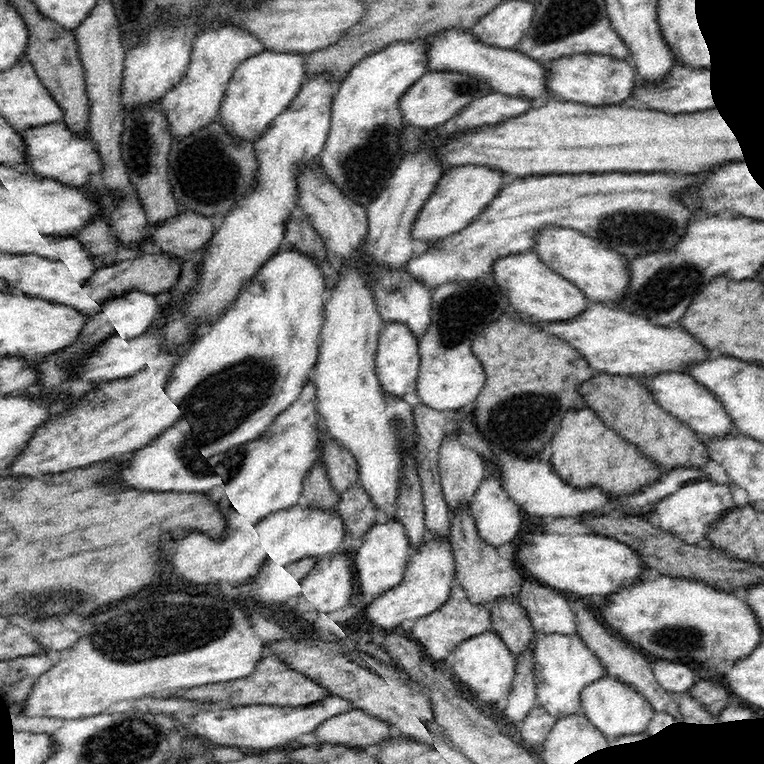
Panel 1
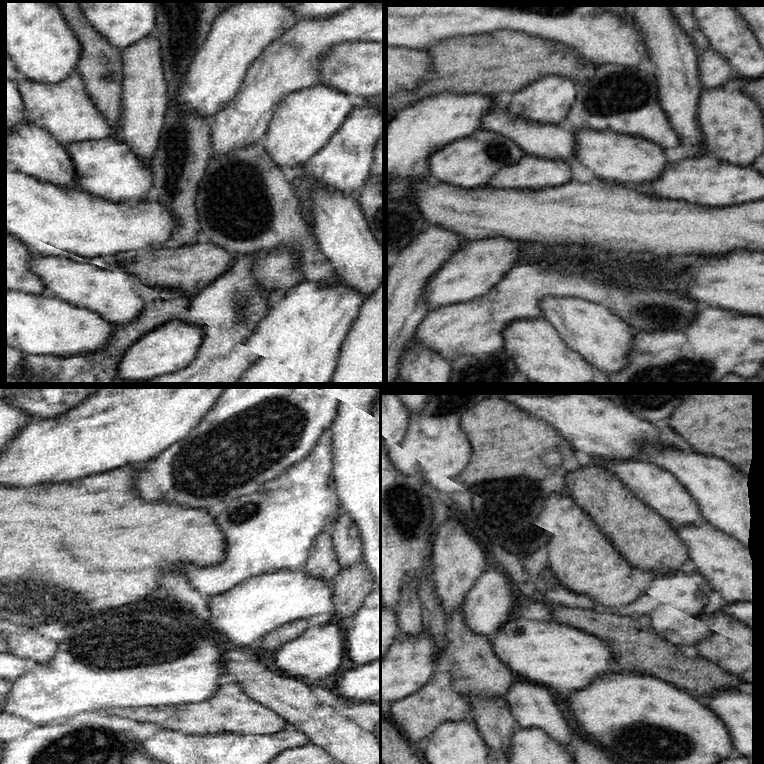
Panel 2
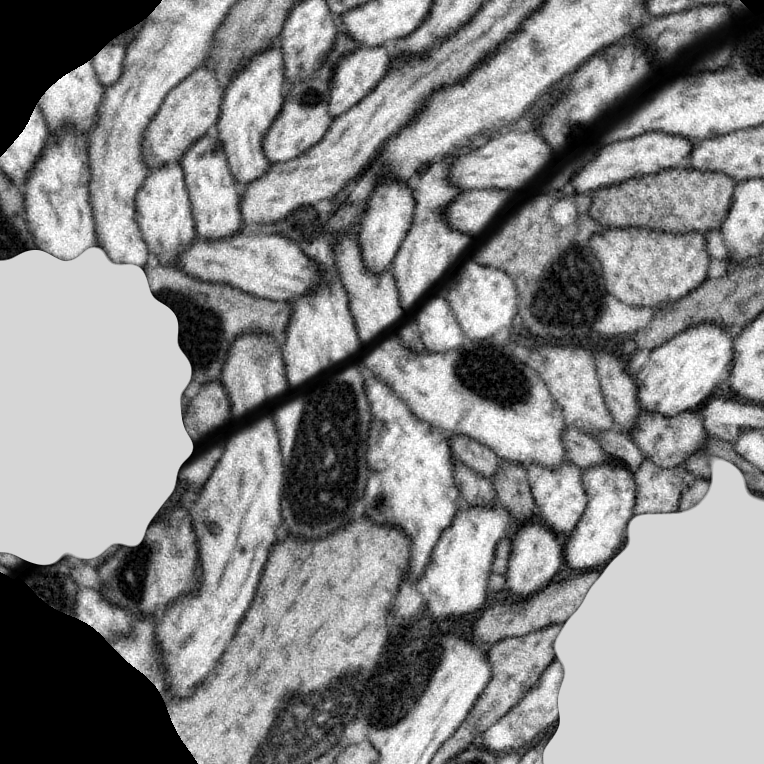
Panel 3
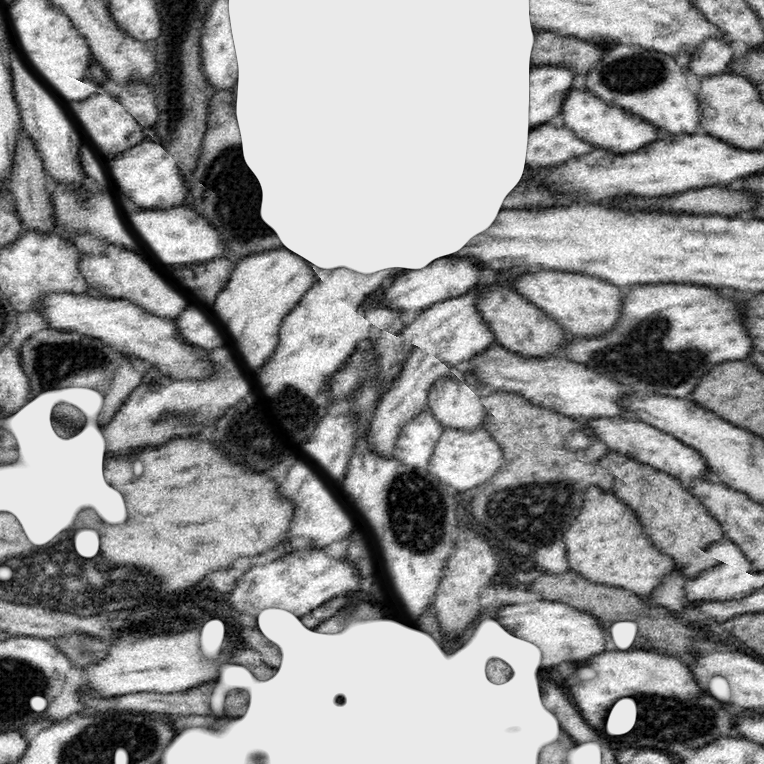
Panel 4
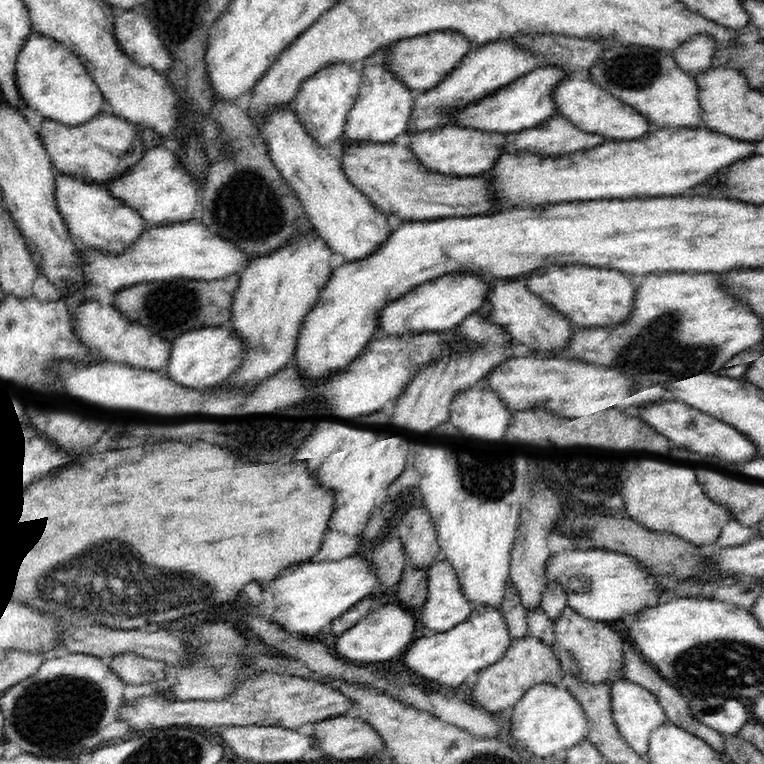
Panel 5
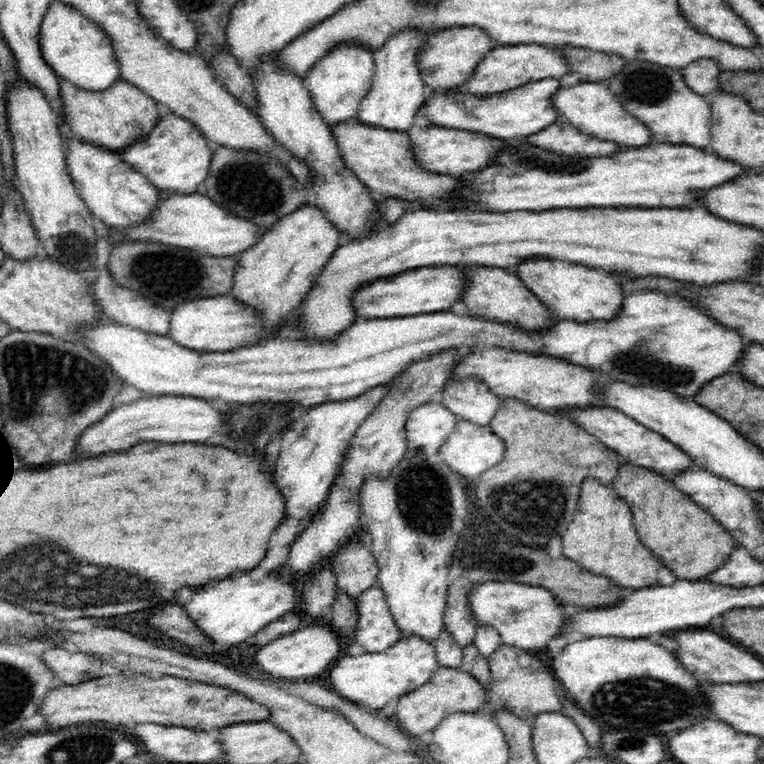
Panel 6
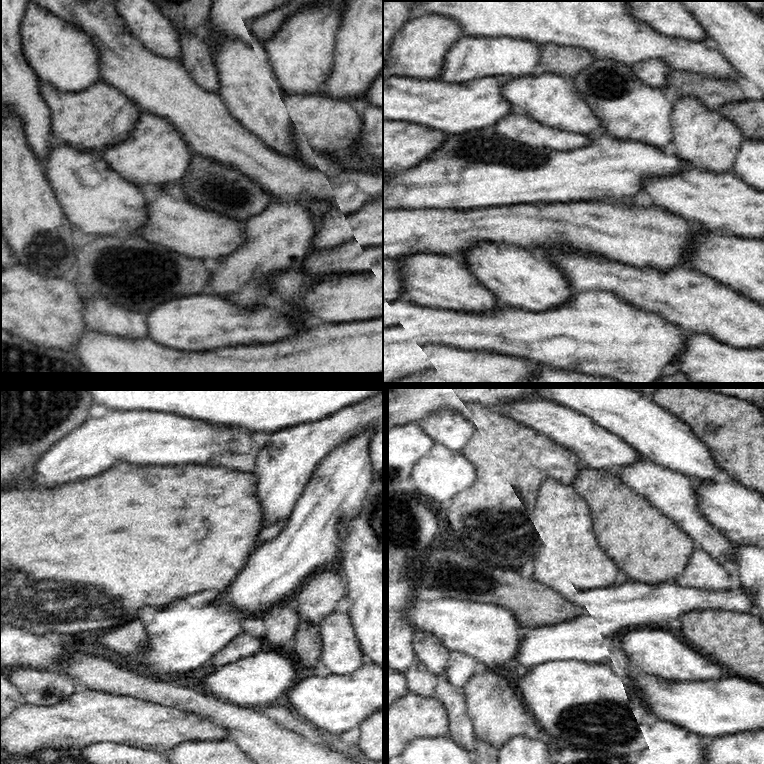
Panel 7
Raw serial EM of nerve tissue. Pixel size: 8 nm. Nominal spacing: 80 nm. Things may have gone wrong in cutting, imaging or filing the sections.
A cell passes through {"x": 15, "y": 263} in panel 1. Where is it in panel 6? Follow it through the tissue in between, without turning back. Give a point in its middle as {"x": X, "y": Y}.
{"x": 129, "y": 307}

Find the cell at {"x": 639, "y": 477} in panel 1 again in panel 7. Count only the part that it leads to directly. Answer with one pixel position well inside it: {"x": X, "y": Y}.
{"x": 561, "y": 539}

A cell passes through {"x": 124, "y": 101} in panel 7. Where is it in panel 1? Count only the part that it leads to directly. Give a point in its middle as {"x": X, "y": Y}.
{"x": 19, "y": 94}

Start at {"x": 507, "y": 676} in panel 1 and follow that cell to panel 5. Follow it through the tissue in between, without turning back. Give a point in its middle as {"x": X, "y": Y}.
{"x": 549, "y": 719}

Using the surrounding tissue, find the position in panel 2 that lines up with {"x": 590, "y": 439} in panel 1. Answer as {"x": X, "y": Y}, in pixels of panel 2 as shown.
{"x": 572, "y": 521}

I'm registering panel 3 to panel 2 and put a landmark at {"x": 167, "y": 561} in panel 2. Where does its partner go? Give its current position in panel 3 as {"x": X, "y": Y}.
{"x": 367, "y": 595}

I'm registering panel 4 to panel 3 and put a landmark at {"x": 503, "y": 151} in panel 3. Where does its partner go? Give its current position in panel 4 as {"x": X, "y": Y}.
{"x": 591, "y": 293}

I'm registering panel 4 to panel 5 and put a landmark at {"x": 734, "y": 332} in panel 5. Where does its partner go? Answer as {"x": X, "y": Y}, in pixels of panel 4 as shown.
{"x": 711, "y": 347}

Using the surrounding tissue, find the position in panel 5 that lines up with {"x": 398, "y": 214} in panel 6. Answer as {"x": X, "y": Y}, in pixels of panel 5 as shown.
{"x": 395, "y": 227}

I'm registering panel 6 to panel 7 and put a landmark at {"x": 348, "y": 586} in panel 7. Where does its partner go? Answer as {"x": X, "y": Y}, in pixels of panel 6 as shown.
{"x": 380, "y": 567}

